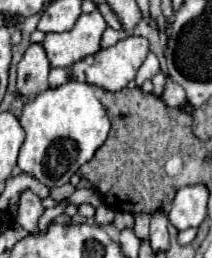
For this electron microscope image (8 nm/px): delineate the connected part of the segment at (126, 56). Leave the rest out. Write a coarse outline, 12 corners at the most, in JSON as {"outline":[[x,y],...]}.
{"outline":[[143,36],[87,56],[71,78],[111,90],[125,88],[149,54]]}

